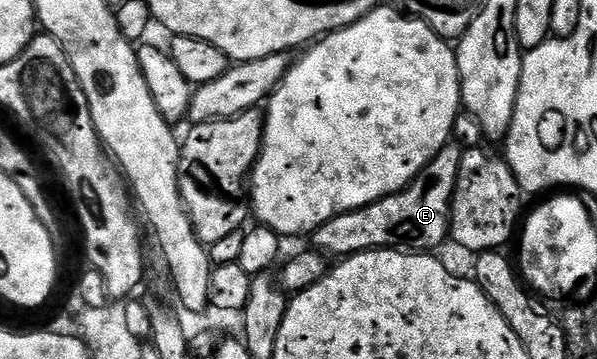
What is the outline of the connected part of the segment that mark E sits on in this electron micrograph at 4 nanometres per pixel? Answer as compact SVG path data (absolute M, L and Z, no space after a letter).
M449 143L445 147L441 147L441 151L437 151L437 155L407 188L389 195L377 203L369 203L365 207L329 219L329 223L317 227L315 232L310 234L309 241L315 244L312 246L316 250L322 251L331 259L351 257L354 253L364 253L370 249L403 249L406 247L411 251L438 250L441 244L448 240L451 232L451 200L457 187L457 175L461 167L462 154L463 149L458 144Z

